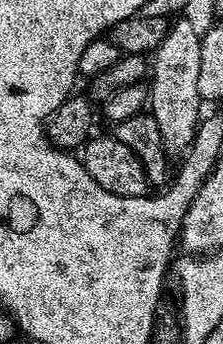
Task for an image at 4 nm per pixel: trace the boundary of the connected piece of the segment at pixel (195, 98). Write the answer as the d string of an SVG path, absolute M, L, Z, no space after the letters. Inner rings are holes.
M182 17L175 18L171 22L164 41L160 41L160 45L152 52L152 70L148 75L148 111L154 117L156 125L159 126L163 145L170 153L174 153L174 151L182 153L189 148L195 133L198 132L200 122L198 110L204 107L204 100L200 97L200 89L198 89L202 36L199 28L194 28L192 20L180 18Z

